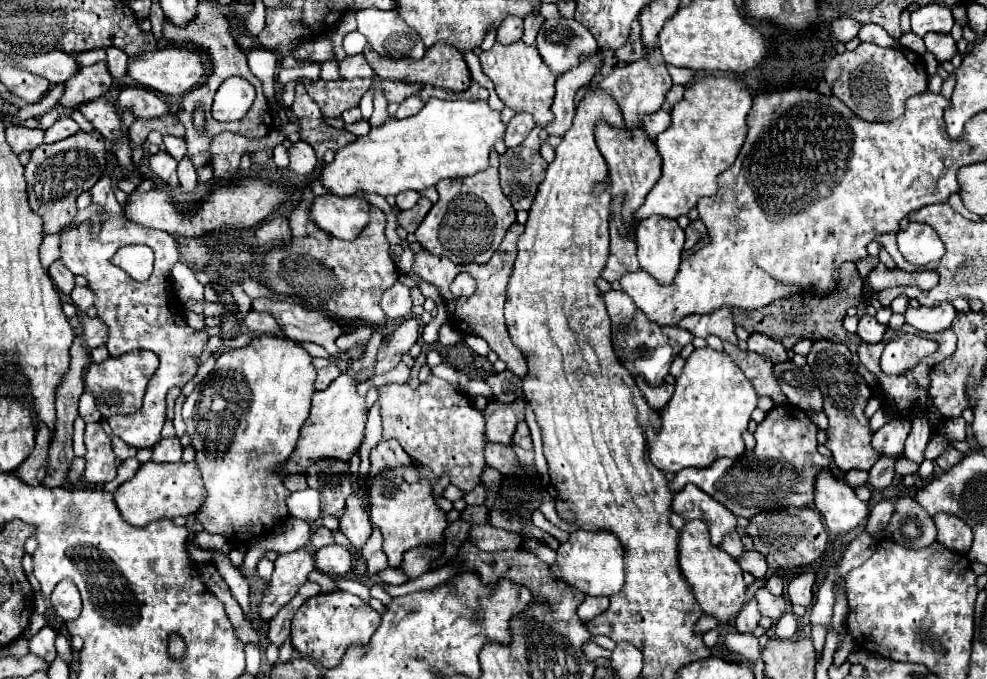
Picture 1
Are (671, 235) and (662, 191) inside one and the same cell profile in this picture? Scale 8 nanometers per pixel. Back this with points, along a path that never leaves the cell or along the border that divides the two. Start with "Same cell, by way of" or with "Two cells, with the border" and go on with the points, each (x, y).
Two cells, with the border (638, 221), (644, 220), (645, 218), (654, 215), (666, 216), (667, 218), (673, 217), (674, 219), (676, 219)

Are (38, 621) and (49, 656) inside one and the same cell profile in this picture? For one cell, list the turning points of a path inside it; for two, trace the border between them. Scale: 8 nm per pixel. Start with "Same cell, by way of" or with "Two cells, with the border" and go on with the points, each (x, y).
Two cells, with the border (29, 641), (29, 638), (32, 638), (35, 634), (37, 634), (37, 632), (39, 632), (39, 630), (42, 630), (46, 625), (50, 623)

